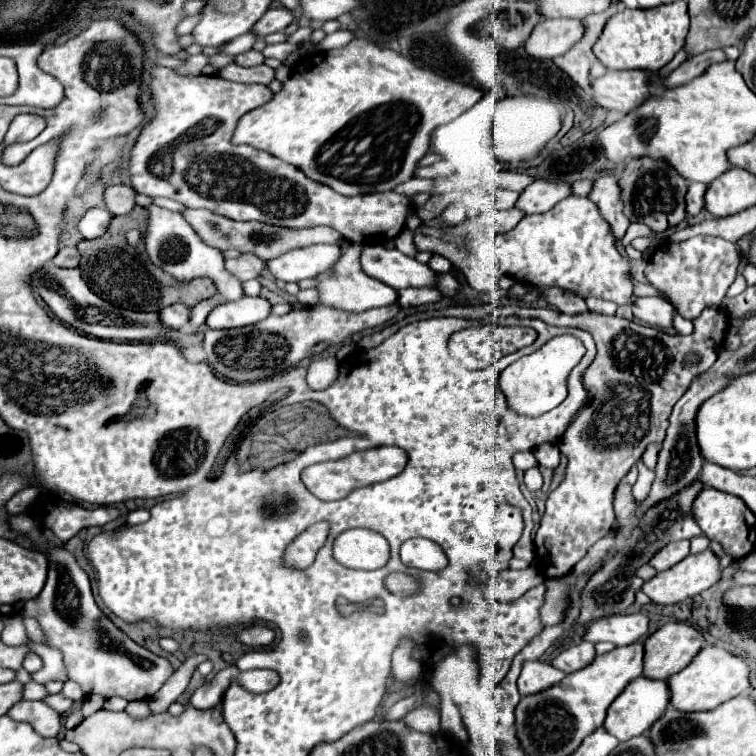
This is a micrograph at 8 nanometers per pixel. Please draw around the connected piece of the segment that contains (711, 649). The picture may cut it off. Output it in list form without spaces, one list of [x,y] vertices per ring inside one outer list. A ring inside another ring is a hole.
[[[704,646],[688,664],[688,668],[668,678],[668,690],[672,692],[670,704],[680,712],[706,712],[718,704],[732,700],[748,688],[748,664],[718,646]]]

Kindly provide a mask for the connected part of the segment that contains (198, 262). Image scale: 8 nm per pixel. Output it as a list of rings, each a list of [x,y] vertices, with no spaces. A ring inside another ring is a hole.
[[[154,204],[146,206],[146,212],[148,212],[148,216],[146,216],[144,244],[146,244],[146,252],[148,252],[148,258],[152,260],[152,264],[156,264],[158,268],[164,268],[164,272],[168,272],[172,278],[176,278],[180,282],[188,282],[194,278],[210,278],[216,286],[216,294],[212,298],[208,298],[208,304],[200,302],[192,308],[192,316],[188,320],[188,332],[196,332],[206,322],[206,316],[210,314],[212,308],[216,308],[218,304],[242,298],[242,284],[224,268],[222,252],[206,246],[194,234],[194,230],[188,226],[188,222],[182,218],[180,212],[170,212],[170,210],[158,208]]]

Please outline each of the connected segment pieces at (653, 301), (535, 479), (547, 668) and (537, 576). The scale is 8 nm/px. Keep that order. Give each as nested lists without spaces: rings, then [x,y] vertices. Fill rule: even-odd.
[[[636,298],[632,302],[634,318],[642,324],[650,324],[652,328],[670,330],[674,308],[664,298]]]
[[[528,468],[524,472],[524,484],[530,488],[530,490],[540,490],[542,488],[542,476],[538,472],[538,468]]]
[[[534,660],[534,662],[524,662],[522,672],[518,676],[518,690],[520,694],[536,694],[540,690],[546,690],[554,684],[558,684],[566,674],[556,670],[552,664]]]
[[[528,566],[524,570],[504,570],[488,580],[488,584],[484,588],[484,596],[488,600],[514,602],[516,598],[520,598],[530,588],[534,588],[542,582],[544,582],[544,576],[534,566]]]

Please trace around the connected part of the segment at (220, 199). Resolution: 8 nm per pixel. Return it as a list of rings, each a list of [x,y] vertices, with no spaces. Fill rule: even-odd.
[[[152,66],[150,70],[150,102],[156,110],[154,118],[144,124],[128,160],[130,186],[138,194],[166,196],[182,202],[188,208],[204,208],[226,216],[230,220],[260,220],[264,224],[276,224],[282,228],[308,228],[330,226],[338,230],[346,240],[358,244],[384,244],[400,234],[404,228],[410,200],[396,192],[374,192],[358,196],[342,196],[332,188],[306,178],[298,168],[250,146],[232,146],[230,136],[236,122],[248,110],[266,104],[272,98],[272,90],[264,84],[238,84],[218,75],[178,76],[172,68]]]

